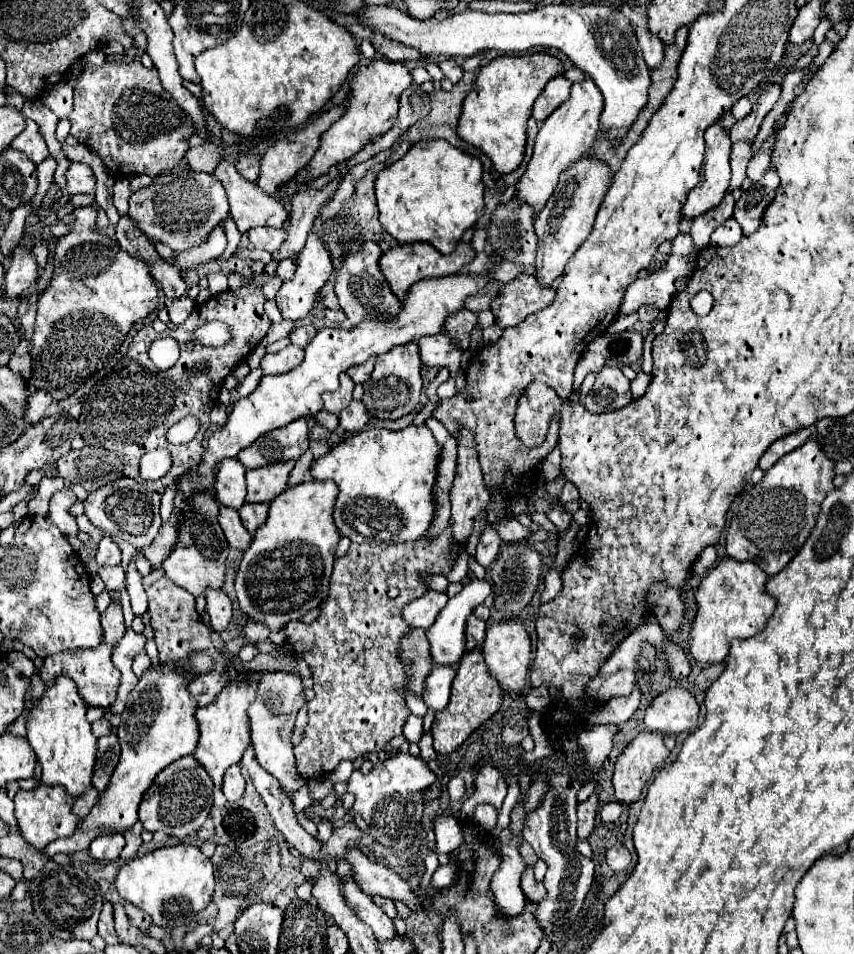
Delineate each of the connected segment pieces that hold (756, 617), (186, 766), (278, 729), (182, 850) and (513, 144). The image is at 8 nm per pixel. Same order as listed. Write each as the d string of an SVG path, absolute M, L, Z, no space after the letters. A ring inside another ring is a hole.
M728 556L710 570L694 594L696 616L690 628L688 652L696 664L722 664L728 656L730 640L750 638L764 628L776 608L776 600L764 590L766 580L766 572L758 570L754 562L738 562Z
M190 754L186 758L174 760L158 778L154 778L154 786L146 790L146 798L142 798L142 806L138 808L138 818L148 832L166 832L168 836L186 838L192 832L198 832L212 808L212 778L198 766L198 760Z
M264 672L258 674L258 692L256 700L252 704L252 710L248 710L250 716L250 730L252 730L252 746L256 750L256 758L260 766L270 772L282 786L286 794L294 794L298 788L306 784L304 778L300 778L296 770L296 758L294 758L294 744L292 744L292 728L298 710L306 704L302 678L294 672Z
M178 844L170 848L158 848L142 858L128 860L118 868L114 886L126 902L144 910L156 926L176 928L190 924L194 916L212 900L214 870L210 858L206 858L200 848Z
M546 52L494 58L480 70L474 88L464 100L462 116L458 122L458 136L480 148L500 174L516 170L526 152L526 122L532 114L532 104L548 80L562 74L562 62Z

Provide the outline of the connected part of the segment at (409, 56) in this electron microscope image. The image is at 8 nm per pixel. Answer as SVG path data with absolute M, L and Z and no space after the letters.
M372 32L372 38L366 38L372 42L376 52L390 62L420 62L424 60L424 54L418 54L418 50L410 46L402 46L402 42L394 42L392 38L386 38L378 32Z

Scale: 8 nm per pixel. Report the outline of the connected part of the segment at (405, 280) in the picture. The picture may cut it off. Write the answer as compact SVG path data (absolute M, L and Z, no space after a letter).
M414 242L414 244L404 244L404 246L394 246L394 248L390 248L389 251L384 252L384 254L380 256L378 264L380 264L380 270L382 270L384 278L388 280L392 292L396 294L396 298L398 298L398 300L404 300L406 294L408 294L408 288L410 288L414 282L418 282L418 280L422 280L422 278L438 278L438 276L456 274L456 272L460 272L464 266L468 266L468 264L472 262L474 254L476 254L474 248L472 248L470 244L464 244L464 242L460 242L460 244L456 246L456 250L454 250L452 254L448 254L448 256L440 254L438 250L434 250L434 246L430 246L430 244L426 244L426 242Z

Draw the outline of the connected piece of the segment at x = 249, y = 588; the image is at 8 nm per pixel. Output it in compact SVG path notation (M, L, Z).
M308 480L286 488L270 502L268 520L256 530L236 576L238 604L250 620L268 624L276 632L286 622L300 620L328 596L328 582L340 542L332 518L336 496L338 486L334 482Z

